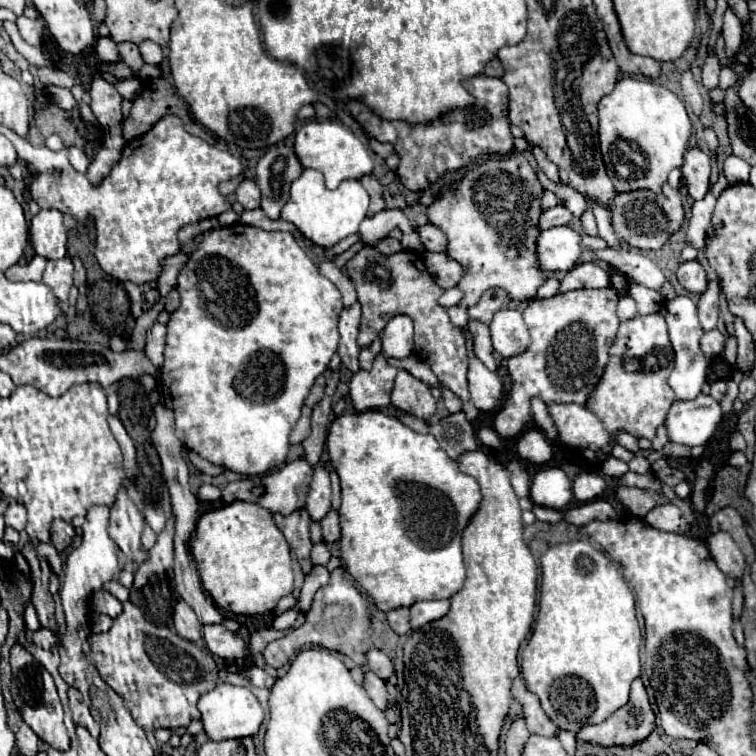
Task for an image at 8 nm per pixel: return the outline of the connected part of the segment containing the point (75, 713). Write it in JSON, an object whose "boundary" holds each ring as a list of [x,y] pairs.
{"boundary":[[[70,688],[70,690],[68,690],[68,698],[70,698],[70,710],[72,710],[72,720],[74,720],[74,724],[76,724],[76,726],[84,726],[94,738],[98,738],[100,728],[98,728],[98,724],[94,722],[94,718],[92,718],[92,714],[90,714],[88,706],[84,704],[82,694],[80,694],[76,688]]]}

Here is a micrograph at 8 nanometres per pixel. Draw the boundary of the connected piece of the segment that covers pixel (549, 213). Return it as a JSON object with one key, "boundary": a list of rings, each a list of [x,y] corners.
{"boundary":[[[554,206],[542,214],[540,230],[552,228],[552,226],[566,226],[570,220],[572,220],[572,212],[566,210],[566,206]]]}

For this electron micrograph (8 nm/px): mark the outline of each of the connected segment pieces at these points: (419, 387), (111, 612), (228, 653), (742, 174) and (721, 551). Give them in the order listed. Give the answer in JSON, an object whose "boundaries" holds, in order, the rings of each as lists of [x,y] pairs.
{"boundaries":[[[[398,370],[396,384],[392,390],[392,404],[398,410],[408,412],[408,414],[412,414],[420,420],[426,420],[426,422],[436,412],[436,400],[432,398],[430,388],[404,370]]],[[[96,592],[92,596],[92,604],[94,604],[96,612],[108,614],[110,618],[116,618],[122,612],[122,604],[112,594],[108,594],[108,592]]],[[[222,624],[204,626],[202,638],[206,640],[206,648],[214,656],[218,656],[226,662],[240,662],[240,658],[252,658],[250,646],[244,642],[244,638],[226,630]]],[[[728,156],[724,162],[724,176],[728,178],[730,184],[740,184],[740,182],[748,182],[750,178],[750,166],[738,158],[738,156]]],[[[714,532],[706,538],[706,546],[712,554],[712,560],[718,564],[718,568],[734,578],[742,578],[744,572],[744,556],[738,548],[738,544],[732,540],[728,532]]]]}

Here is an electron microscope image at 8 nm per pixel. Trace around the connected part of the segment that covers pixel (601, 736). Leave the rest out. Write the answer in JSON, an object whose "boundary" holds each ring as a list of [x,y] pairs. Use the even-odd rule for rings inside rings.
{"boundary":[[[640,678],[634,680],[632,684],[632,692],[630,692],[630,700],[626,706],[622,706],[620,710],[616,710],[612,716],[608,716],[602,724],[596,724],[596,726],[584,726],[578,734],[576,734],[576,740],[578,742],[586,742],[586,744],[592,744],[592,746],[602,746],[602,748],[630,748],[634,744],[640,744],[642,740],[646,740],[650,736],[650,732],[654,730],[656,726],[656,716],[654,716],[654,710],[650,706],[650,700],[648,700],[648,694],[646,694],[646,688],[642,684]]]}

